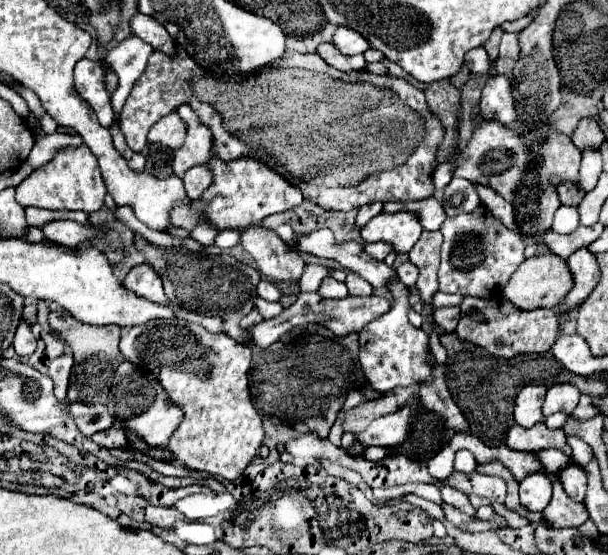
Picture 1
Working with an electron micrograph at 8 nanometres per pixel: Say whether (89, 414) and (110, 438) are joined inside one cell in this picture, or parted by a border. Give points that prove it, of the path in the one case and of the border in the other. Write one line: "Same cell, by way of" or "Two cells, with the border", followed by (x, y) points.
Two cells, with the border (92, 438), (92, 435), (94, 435), (94, 433), (99, 433), (100, 431), (111, 429), (114, 425), (116, 425)

